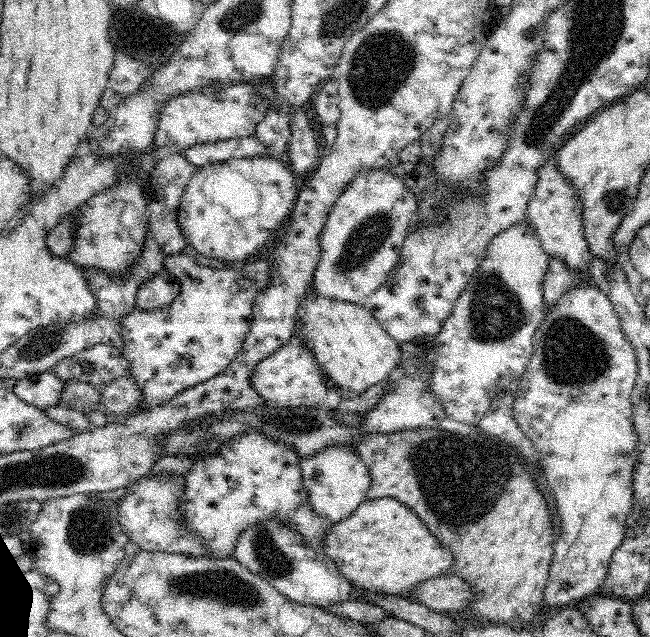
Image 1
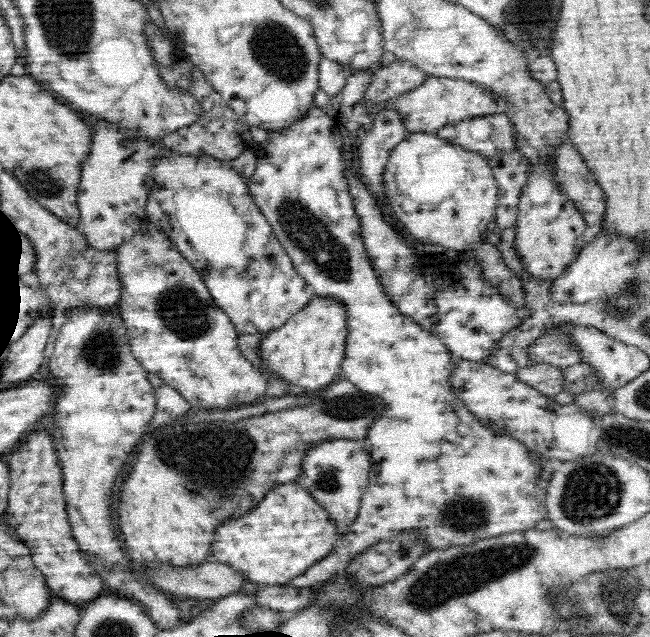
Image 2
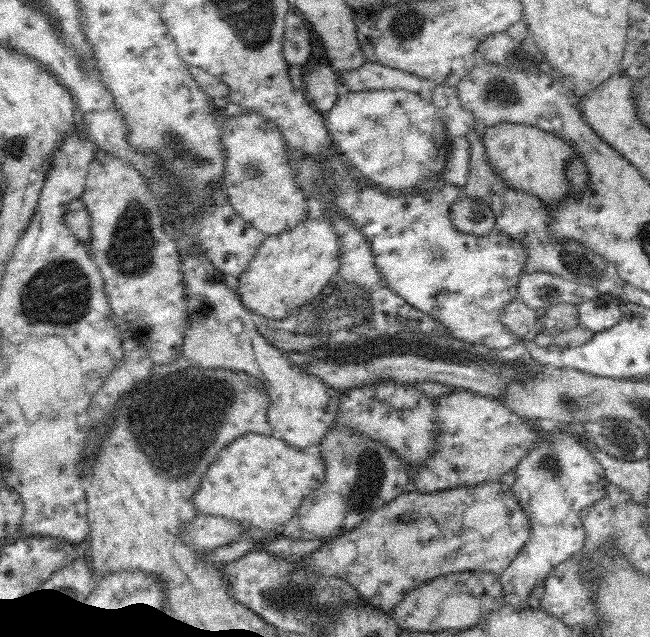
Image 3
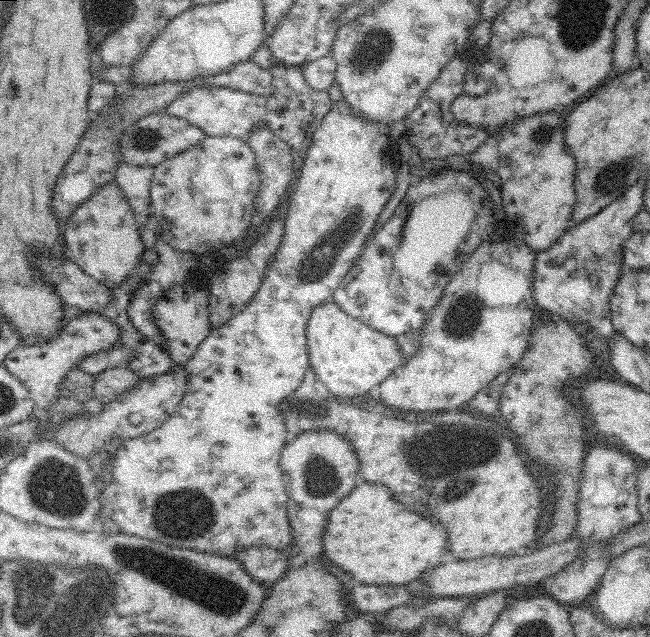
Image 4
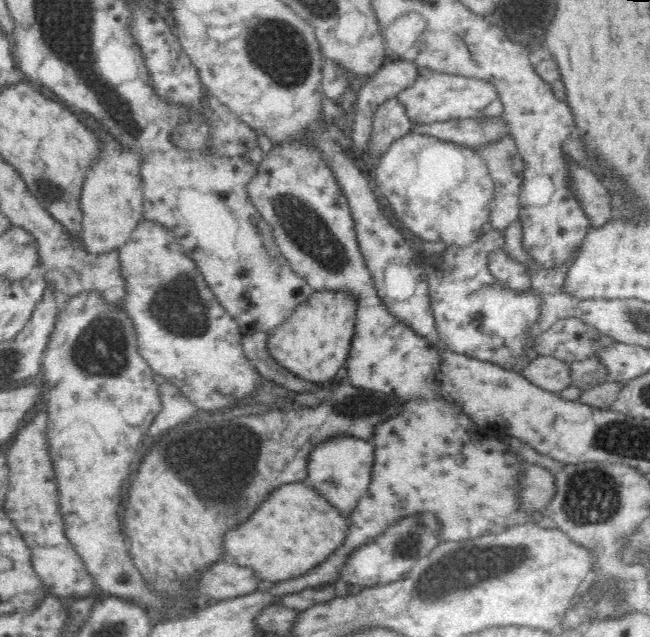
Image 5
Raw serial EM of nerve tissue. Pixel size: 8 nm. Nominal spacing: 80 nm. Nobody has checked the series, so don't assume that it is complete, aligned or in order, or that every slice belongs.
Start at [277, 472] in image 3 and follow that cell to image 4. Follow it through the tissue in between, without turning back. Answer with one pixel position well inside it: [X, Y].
[369, 535]

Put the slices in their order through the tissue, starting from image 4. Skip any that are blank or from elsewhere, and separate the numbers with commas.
4, 2, 5, 1, 3

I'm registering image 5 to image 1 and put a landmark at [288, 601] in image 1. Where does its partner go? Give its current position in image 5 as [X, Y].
[397, 581]

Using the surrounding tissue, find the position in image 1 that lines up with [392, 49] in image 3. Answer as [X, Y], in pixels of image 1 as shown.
[232, 116]

